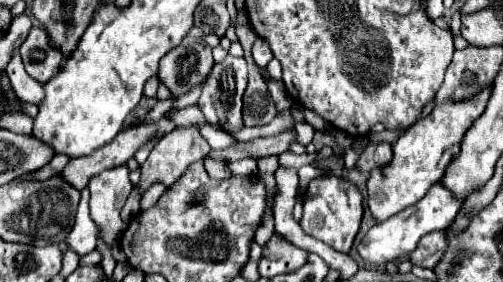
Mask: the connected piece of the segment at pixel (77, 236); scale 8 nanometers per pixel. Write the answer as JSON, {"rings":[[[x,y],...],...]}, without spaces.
{"rings":[[[84,188],[76,212],[76,224],[74,230],[68,234],[68,248],[72,249],[78,256],[84,256],[96,249],[98,242],[98,226],[92,222],[88,212],[88,188]]]}

